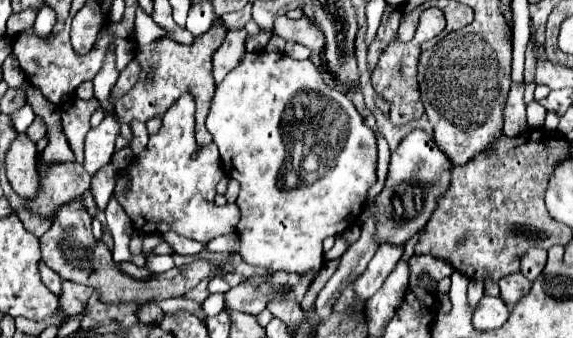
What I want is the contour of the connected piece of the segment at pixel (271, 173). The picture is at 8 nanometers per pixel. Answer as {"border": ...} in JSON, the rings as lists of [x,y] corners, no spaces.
{"border":[[[245,52],[239,66],[233,68],[223,82],[219,82],[215,86],[215,96],[207,114],[207,130],[213,136],[213,142],[219,148],[221,154],[221,166],[223,172],[231,178],[235,178],[241,186],[239,198],[237,198],[237,206],[241,210],[241,220],[237,224],[237,234],[241,240],[241,250],[239,256],[243,258],[243,262],[251,264],[251,266],[263,266],[267,270],[283,270],[289,274],[299,274],[299,276],[311,276],[311,282],[319,276],[321,266],[323,266],[323,250],[321,244],[327,236],[339,236],[343,234],[363,212],[363,204],[367,198],[367,190],[377,182],[375,176],[375,160],[377,160],[377,142],[373,132],[363,124],[363,118],[359,116],[359,112],[355,110],[353,102],[339,90],[327,86],[317,70],[317,66],[311,60],[293,60],[283,52]]]}

